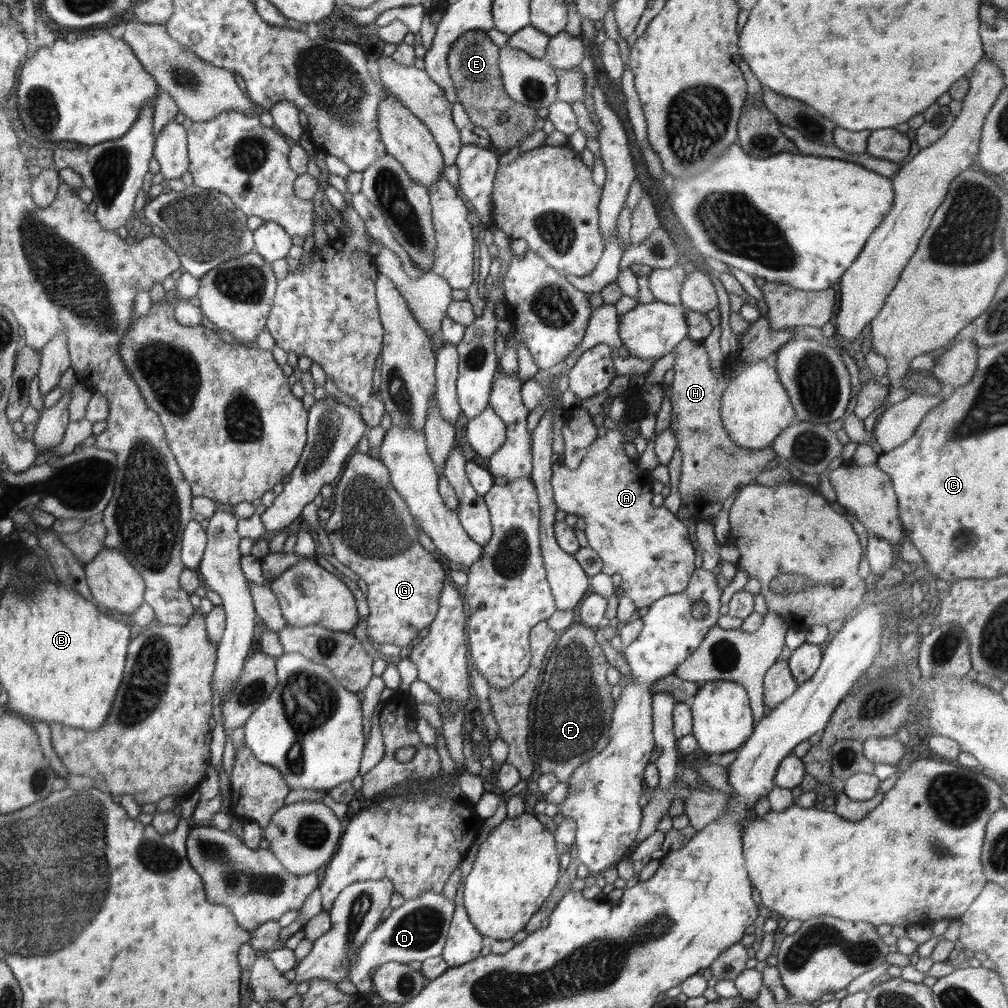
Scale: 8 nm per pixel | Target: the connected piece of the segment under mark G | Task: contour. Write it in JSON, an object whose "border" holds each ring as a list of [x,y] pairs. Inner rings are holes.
{"border":[[[359,451],[350,456],[344,473],[334,491],[336,509],[325,522],[325,531],[333,548],[333,556],[348,566],[368,587],[369,604],[368,634],[378,644],[409,646],[418,633],[437,615],[439,596],[448,577],[441,561],[428,552],[418,540],[418,526],[402,495],[391,485],[387,466],[381,459],[370,457]]]}

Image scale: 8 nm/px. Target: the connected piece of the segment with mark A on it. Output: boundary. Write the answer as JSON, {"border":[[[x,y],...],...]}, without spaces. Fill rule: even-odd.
{"border":[[[629,386],[622,420],[615,422],[615,429],[608,429],[602,438],[596,436],[578,468],[571,470],[559,461],[553,464],[550,477],[557,510],[584,519],[588,547],[595,550],[603,562],[601,572],[608,576],[620,574],[622,581],[618,593],[634,601],[641,611],[659,598],[686,590],[696,569],[696,549],[692,547],[686,524],[665,506],[652,506],[654,480],[624,451],[623,442],[634,444],[634,438],[641,433],[641,430],[630,429],[627,423],[640,420],[646,412],[646,407],[640,408],[638,401],[643,390],[644,387]]]}

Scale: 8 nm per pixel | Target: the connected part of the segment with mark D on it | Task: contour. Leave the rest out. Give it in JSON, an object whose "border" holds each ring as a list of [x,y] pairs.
{"border":[[[428,891],[418,898],[405,902],[392,910],[392,914],[382,920],[363,940],[365,943],[349,966],[348,979],[356,985],[358,993],[365,996],[369,989],[370,973],[385,962],[422,962],[427,958],[441,956],[451,920],[456,910],[455,898],[447,898],[443,893]]]}

